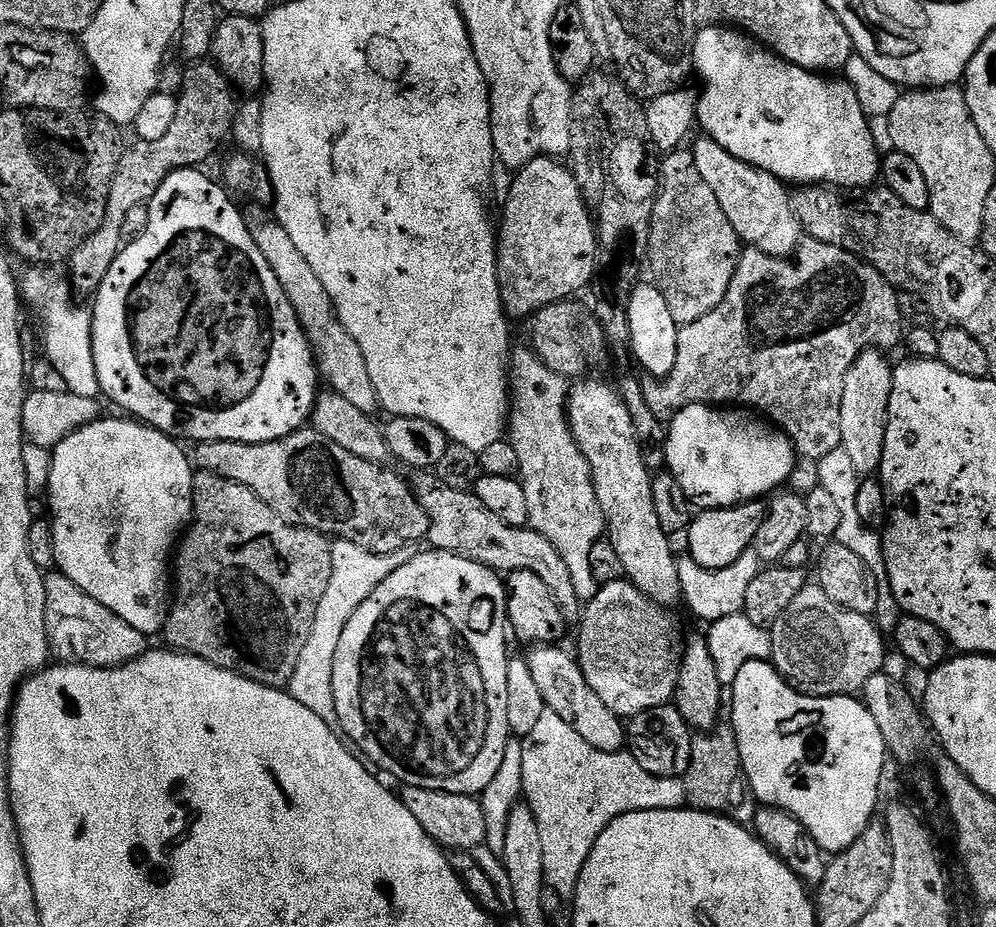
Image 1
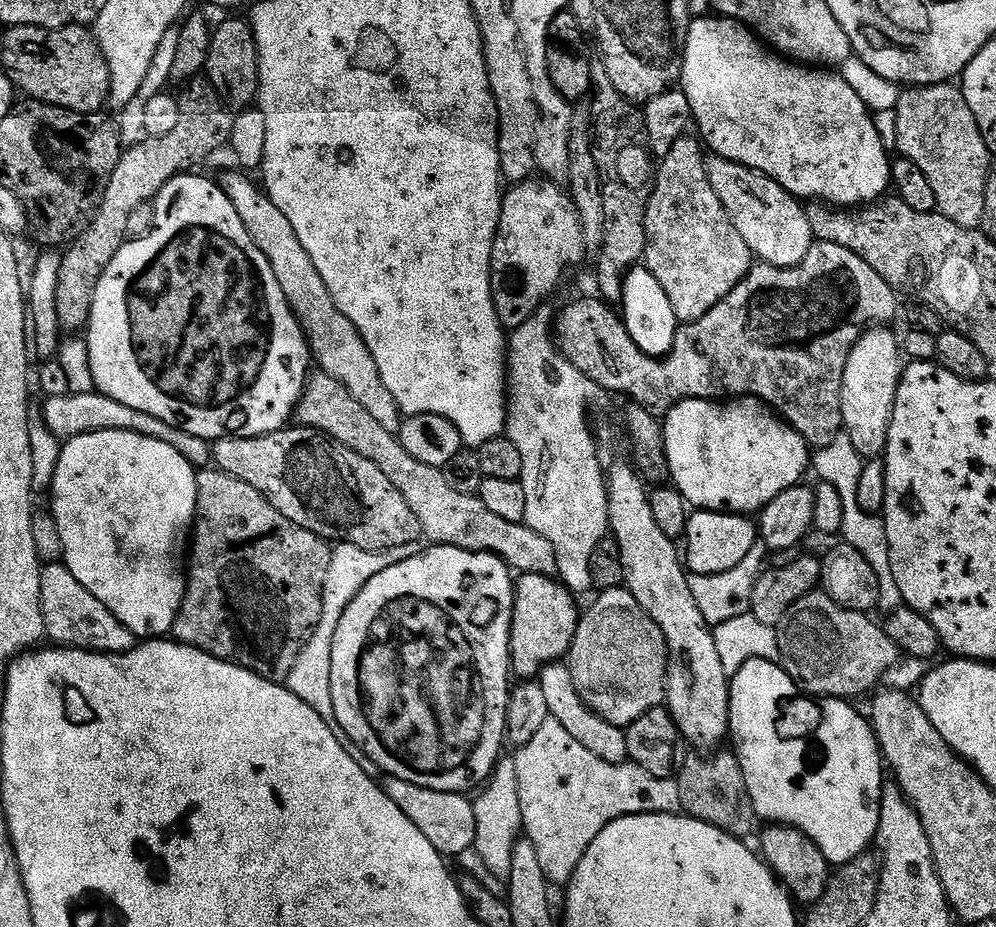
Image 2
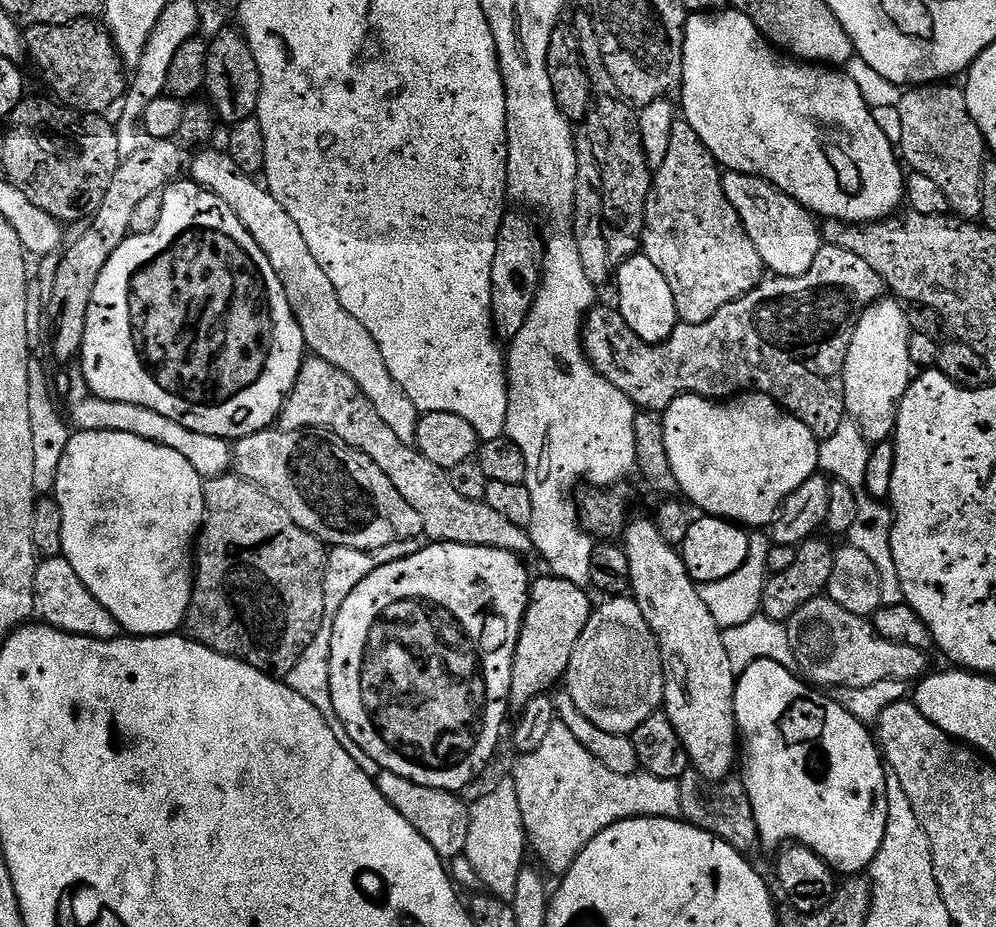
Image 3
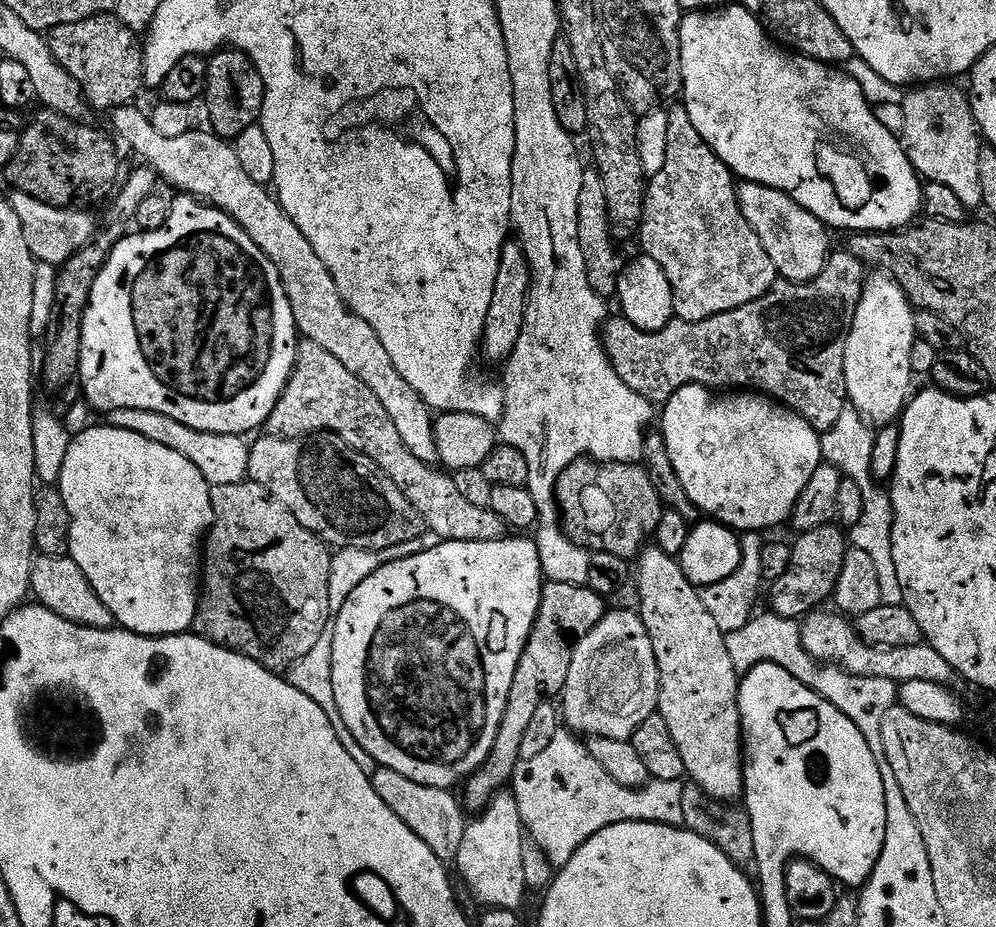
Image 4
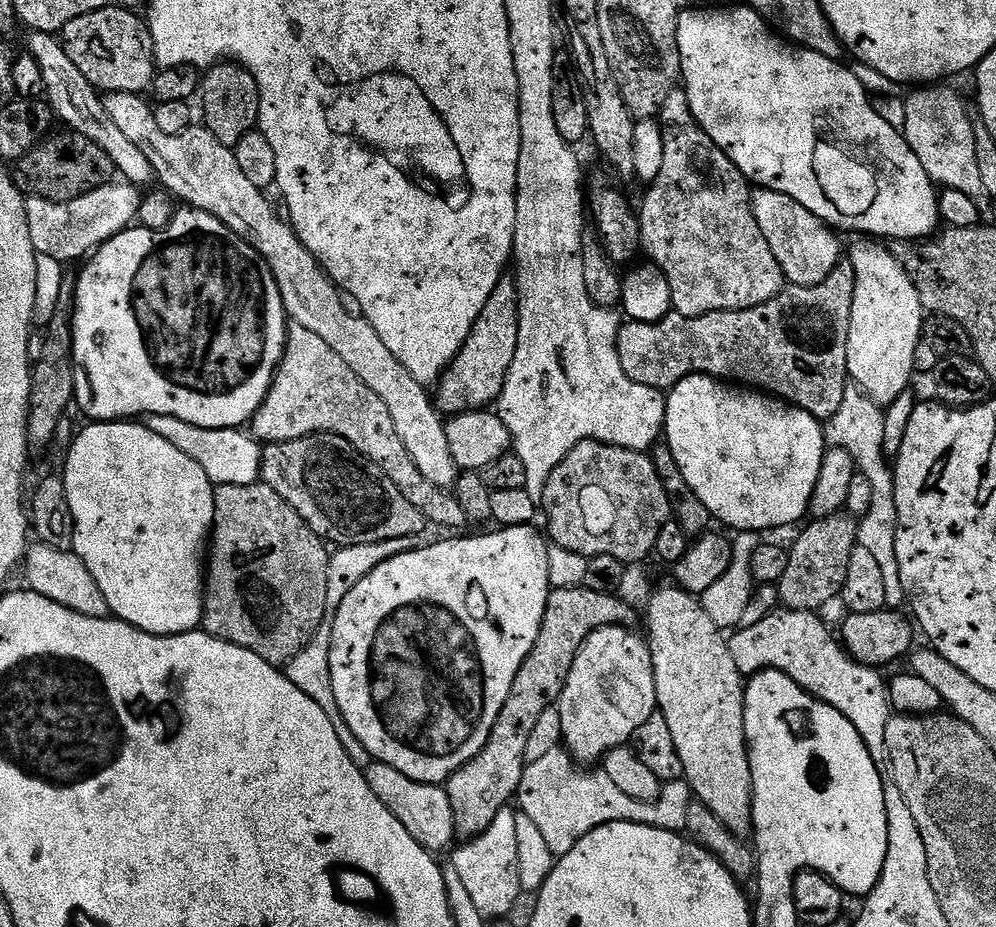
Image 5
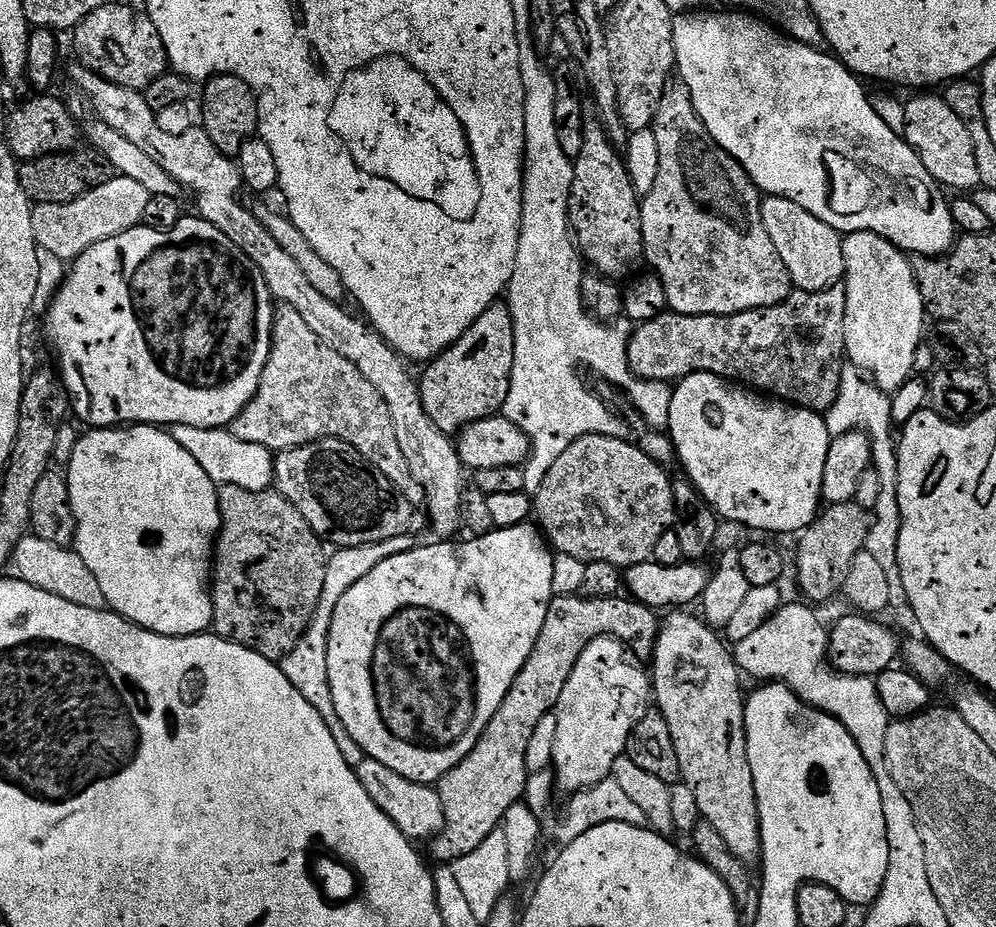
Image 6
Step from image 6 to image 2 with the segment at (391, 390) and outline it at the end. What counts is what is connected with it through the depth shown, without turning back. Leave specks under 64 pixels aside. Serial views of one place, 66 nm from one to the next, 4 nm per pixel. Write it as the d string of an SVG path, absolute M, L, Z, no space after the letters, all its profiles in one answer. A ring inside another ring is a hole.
M243 171L228 172L224 177L219 177L220 188L230 198L234 210L238 210L238 218L242 218L242 226L254 238L254 246L266 254L270 262L270 270L274 270L274 278L278 278L278 286L282 286L282 294L286 294L286 302L290 310L296 315L296 321L308 339L308 350L313 361L330 378L342 382L346 390L363 406L370 415L380 423L384 429L399 433L402 413L400 407L394 402L390 390L382 386L382 374L378 374L378 366L374 362L374 354L362 342L358 330L334 306L334 298L330 298L330 290L326 290L326 282L322 282L322 274L318 274L314 262L310 262L310 254L298 242L298 234L294 234L294 226L290 226L286 214L274 206L259 183L251 180L251 175Z

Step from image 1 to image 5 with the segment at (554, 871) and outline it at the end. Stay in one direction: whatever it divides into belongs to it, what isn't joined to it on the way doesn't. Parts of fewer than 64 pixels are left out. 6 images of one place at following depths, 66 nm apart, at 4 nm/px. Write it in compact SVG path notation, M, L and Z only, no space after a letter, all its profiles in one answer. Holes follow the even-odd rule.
M563 747L550 750L550 754L538 758L538 762L524 765L522 782L518 786L515 799L518 804L520 800L519 811L538 826L543 841L546 842L549 850L556 858L570 854L570 850L574 850L577 842L582 838L586 838L586 834L590 834L598 826L606 826L623 820L631 824L649 824L662 830L683 833L686 818L690 814L690 806L694 803L692 787L685 779L664 784L660 790L660 798L650 804L643 804L634 798L626 798L626 794L622 794L622 790L618 790L618 786L614 786L614 782L610 782L610 778L604 771L585 770L583 767L578 766Z

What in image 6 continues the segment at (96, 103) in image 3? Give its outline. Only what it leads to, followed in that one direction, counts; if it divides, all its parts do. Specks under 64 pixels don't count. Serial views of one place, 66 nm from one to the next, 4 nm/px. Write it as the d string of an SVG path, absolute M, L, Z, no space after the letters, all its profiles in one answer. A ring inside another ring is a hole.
M114 2L110 6L102 6L98 10L94 10L82 23L77 24L74 35L76 35L76 52L80 55L79 63L123 88L146 89L150 86L150 82L154 82L154 78L169 71L166 46L162 46L162 34L158 34L147 11L140 9L139 12L138 9L131 8L128 4Z

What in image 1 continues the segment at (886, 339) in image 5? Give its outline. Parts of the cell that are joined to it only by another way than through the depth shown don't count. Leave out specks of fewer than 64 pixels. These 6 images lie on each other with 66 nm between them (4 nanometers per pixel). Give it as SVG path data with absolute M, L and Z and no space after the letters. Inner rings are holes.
M880 350L863 352L854 366L850 366L846 386L842 390L842 447L853 460L856 475L861 478L879 473L884 453L893 370L893 365L888 364L884 356L887 355Z

